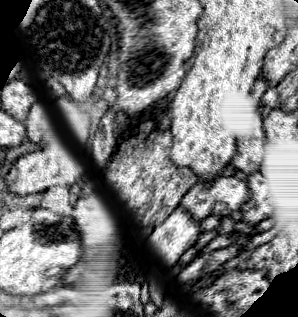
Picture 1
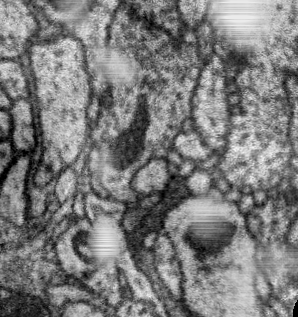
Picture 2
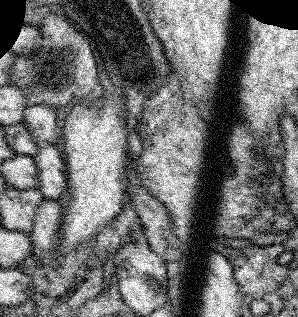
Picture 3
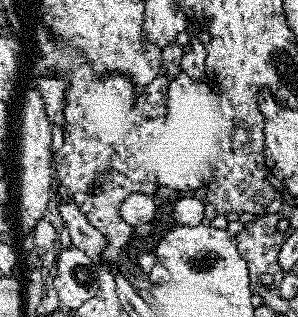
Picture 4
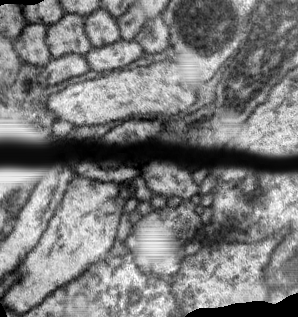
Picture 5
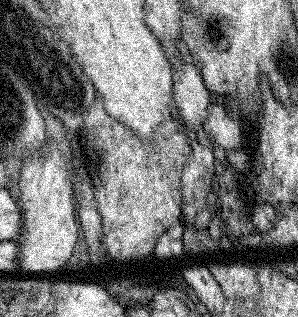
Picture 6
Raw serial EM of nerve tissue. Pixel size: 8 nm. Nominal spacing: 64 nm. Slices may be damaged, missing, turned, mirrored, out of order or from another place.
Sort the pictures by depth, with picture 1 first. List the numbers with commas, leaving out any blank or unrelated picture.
1, 6, 5, 3, 4, 2

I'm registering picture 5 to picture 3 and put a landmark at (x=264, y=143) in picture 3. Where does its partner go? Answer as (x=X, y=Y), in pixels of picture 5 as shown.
(x=237, y=229)

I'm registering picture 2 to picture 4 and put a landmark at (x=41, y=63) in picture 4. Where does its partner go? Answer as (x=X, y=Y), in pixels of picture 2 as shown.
(x=83, y=15)

